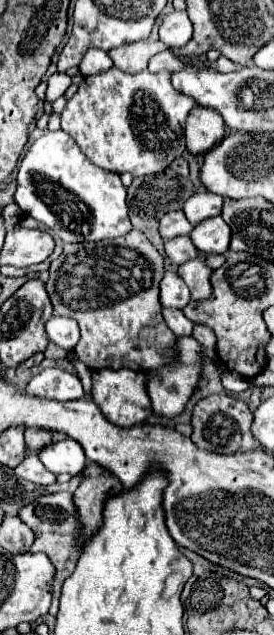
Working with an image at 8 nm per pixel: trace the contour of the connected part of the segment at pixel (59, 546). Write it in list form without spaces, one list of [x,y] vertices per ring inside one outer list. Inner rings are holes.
[[[58,492],[58,494],[42,496],[42,498],[34,500],[32,504],[24,506],[18,516],[36,534],[36,540],[34,540],[30,552],[44,552],[50,558],[52,566],[56,568],[54,582],[52,582],[52,606],[50,606],[50,614],[56,616],[60,588],[62,588],[64,580],[74,572],[76,560],[80,556],[80,550],[74,548],[74,534],[78,534],[78,514],[76,514],[76,508],[72,504],[72,494],[70,492]]]

